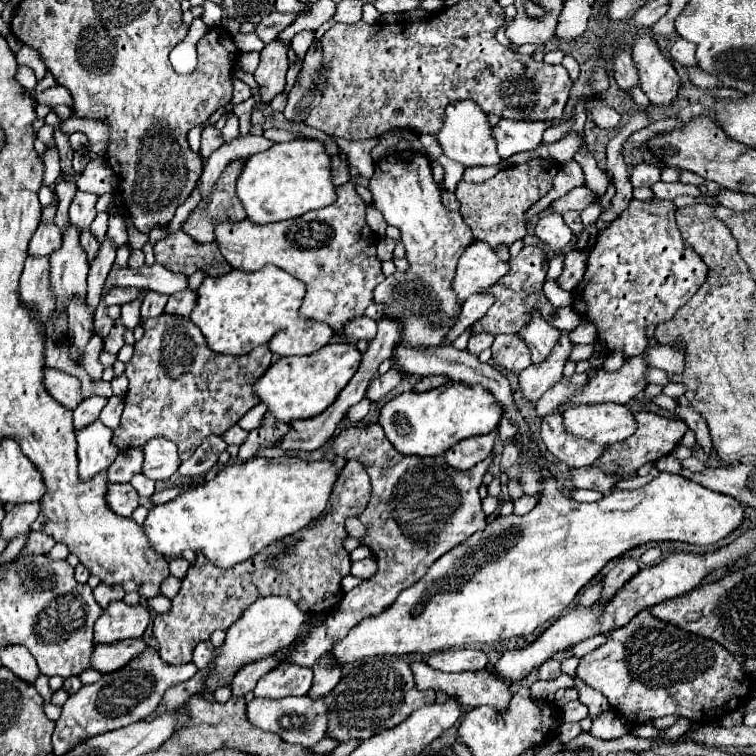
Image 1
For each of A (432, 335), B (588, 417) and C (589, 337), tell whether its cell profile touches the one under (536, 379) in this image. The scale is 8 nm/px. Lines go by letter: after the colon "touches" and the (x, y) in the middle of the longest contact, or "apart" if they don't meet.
A: apart
B: apart
C: touches (569, 338)

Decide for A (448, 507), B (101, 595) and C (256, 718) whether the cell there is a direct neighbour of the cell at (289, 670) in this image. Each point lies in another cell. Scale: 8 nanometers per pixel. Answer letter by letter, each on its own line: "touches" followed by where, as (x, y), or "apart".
A: touches (296, 664)
B: apart
C: touches (279, 698)

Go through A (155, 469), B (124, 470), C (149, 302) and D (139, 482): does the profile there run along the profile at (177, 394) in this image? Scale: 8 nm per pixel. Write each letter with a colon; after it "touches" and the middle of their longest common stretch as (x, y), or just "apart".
A: touches (169, 440)
B: touches (129, 448)
C: touches (154, 316)
D: apart

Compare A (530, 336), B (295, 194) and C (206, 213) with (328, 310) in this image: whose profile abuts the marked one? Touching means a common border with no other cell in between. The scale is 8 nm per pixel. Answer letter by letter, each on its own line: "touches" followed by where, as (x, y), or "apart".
A: apart
B: touches (296, 216)
C: touches (221, 221)

